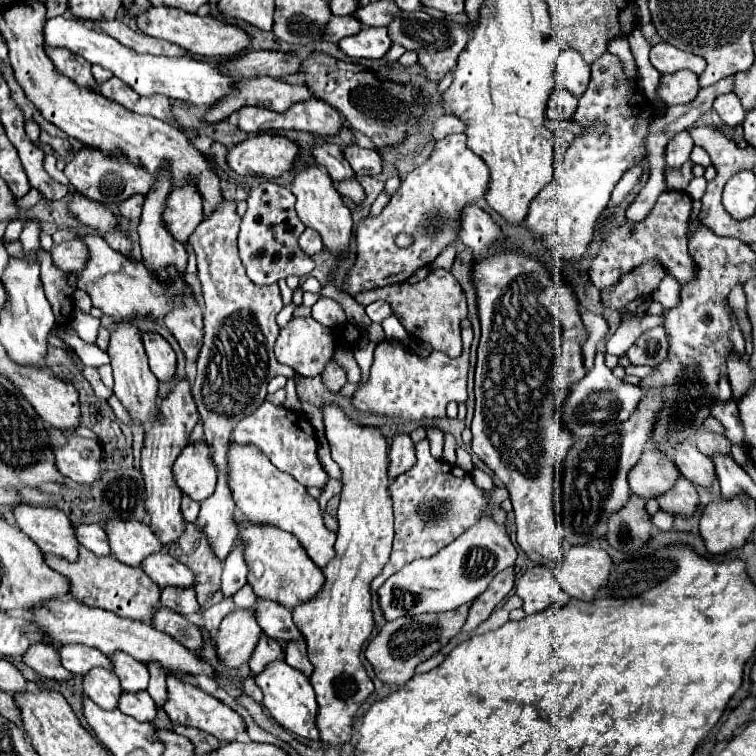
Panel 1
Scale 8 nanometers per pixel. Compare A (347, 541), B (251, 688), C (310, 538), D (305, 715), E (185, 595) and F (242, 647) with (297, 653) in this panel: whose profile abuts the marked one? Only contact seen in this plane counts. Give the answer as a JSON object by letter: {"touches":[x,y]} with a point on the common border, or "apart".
{"A":{"touches":[307,656]},"B":"apart","C":"apart","D":{"touches":[294,668]},"E":"apart","F":"apart"}

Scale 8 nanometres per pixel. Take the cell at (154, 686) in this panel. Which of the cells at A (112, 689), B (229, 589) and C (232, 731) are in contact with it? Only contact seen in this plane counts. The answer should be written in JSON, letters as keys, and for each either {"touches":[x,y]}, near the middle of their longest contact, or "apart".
{"A":"apart","B":"apart","C":{"touches":[165,690]}}

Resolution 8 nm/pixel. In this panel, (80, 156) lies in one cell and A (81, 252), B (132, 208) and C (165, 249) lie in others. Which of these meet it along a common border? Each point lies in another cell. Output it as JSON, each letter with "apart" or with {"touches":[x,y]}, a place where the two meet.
{"A":"apart","B":{"touches":[130,196]},"C":{"touches":[152,187]}}

